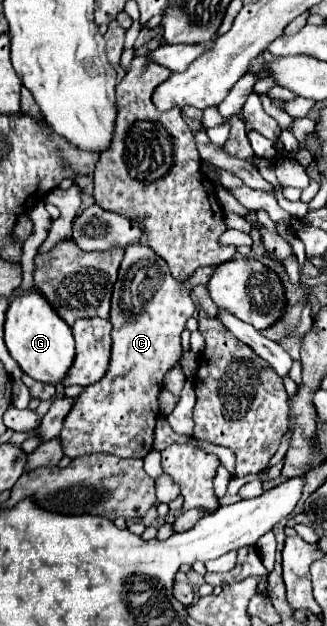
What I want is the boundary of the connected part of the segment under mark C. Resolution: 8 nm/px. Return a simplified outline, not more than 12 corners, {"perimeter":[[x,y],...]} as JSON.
{"perimeter":[[126,246],[106,376],[74,400],[62,452],[146,458],[190,292]]}

